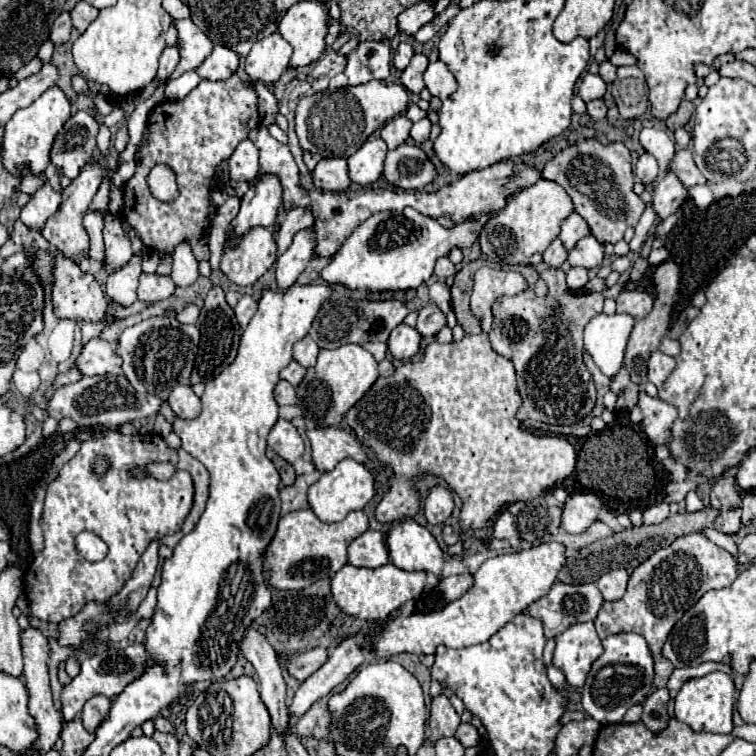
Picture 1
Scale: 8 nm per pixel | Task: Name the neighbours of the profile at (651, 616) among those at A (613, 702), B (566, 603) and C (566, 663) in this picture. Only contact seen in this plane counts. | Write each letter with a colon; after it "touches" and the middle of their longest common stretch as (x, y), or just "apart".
A: touches (648, 649)
B: touches (599, 611)
C: touches (596, 630)

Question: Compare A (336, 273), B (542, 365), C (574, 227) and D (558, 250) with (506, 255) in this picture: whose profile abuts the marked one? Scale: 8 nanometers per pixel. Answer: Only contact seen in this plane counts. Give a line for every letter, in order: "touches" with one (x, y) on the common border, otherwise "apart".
A: touches (483, 225)
B: touches (520, 263)
C: touches (562, 222)
D: touches (549, 245)

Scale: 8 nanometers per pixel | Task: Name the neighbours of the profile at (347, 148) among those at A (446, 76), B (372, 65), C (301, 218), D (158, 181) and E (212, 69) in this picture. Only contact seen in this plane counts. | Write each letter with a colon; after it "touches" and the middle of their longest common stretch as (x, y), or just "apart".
A: apart
B: touches (366, 83)
C: apart
D: apart
E: apart

